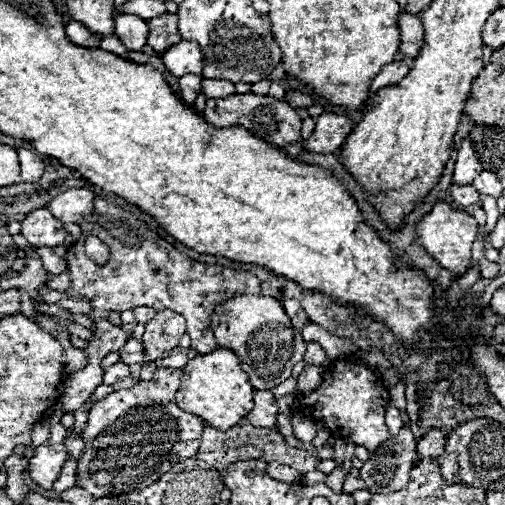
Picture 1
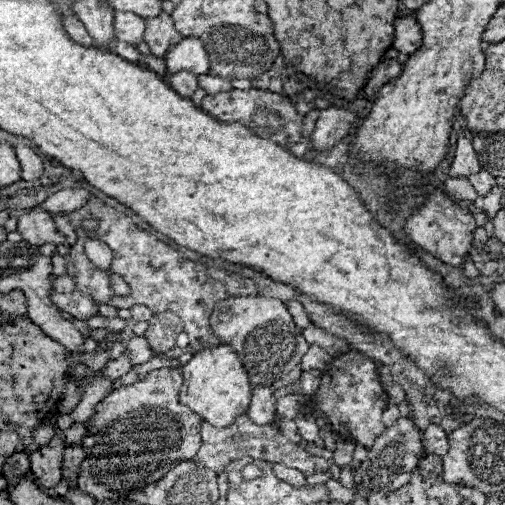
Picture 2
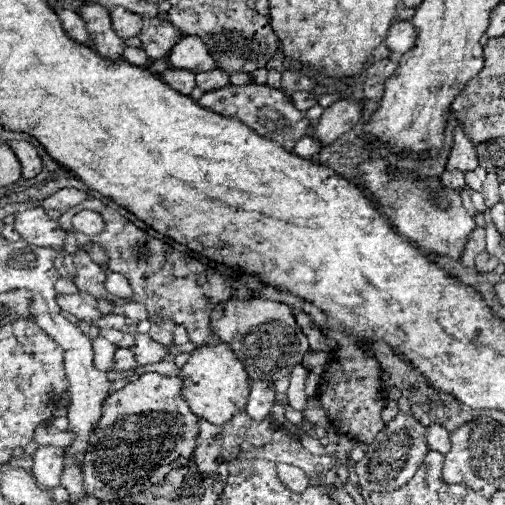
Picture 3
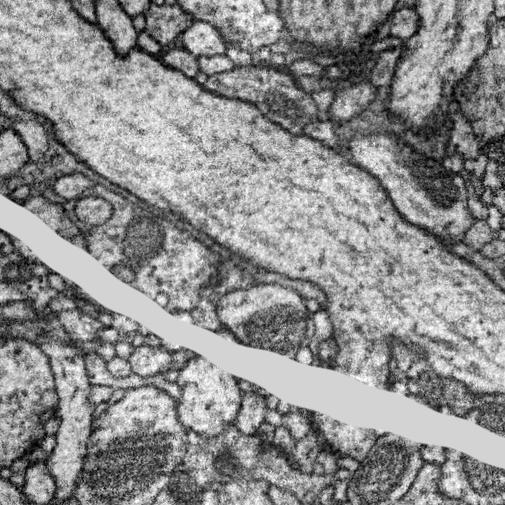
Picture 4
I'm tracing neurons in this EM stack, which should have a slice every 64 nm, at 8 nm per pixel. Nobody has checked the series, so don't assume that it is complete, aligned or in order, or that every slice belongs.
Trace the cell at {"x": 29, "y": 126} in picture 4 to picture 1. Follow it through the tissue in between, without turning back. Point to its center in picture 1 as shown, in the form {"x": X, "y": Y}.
{"x": 32, "y": 168}

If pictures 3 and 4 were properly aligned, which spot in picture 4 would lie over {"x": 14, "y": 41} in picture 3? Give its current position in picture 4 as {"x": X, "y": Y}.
{"x": 25, "y": 19}

